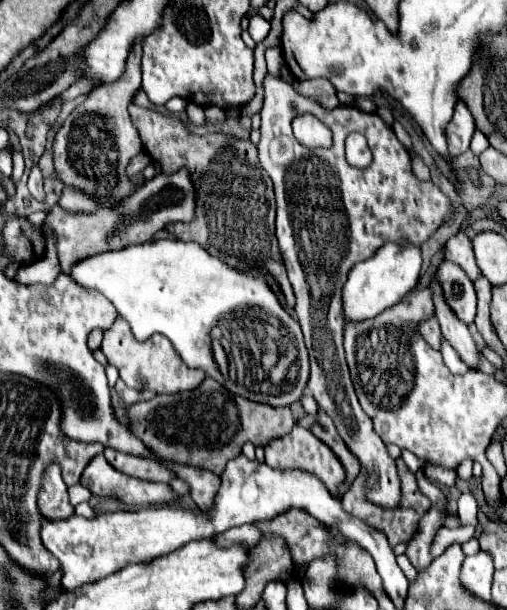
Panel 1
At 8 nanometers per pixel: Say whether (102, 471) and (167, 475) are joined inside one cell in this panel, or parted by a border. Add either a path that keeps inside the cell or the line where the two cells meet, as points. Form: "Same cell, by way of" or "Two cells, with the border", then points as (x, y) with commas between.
Two cells, with the border (104, 454), (109, 463), (124, 474), (139, 479), (146, 479), (147, 481), (169, 483)

